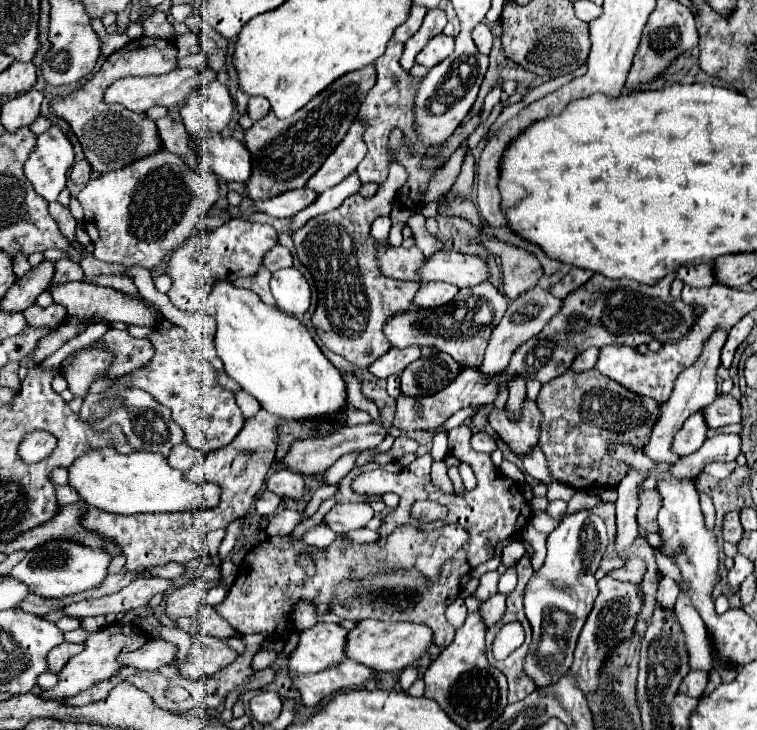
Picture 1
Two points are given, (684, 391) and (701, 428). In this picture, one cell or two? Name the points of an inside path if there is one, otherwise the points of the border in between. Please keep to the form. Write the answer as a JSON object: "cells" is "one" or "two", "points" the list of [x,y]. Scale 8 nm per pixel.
{"cells":"two","points":[[678,457],[674,455],[673,451],[670,451],[674,435],[683,427],[689,416],[701,411]]}

